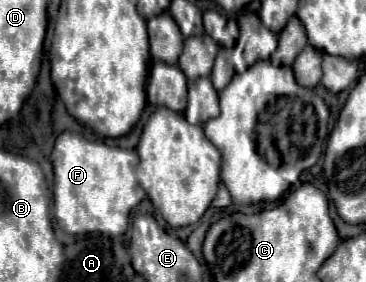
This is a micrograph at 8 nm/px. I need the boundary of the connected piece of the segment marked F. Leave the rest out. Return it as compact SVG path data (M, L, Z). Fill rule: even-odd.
M64 131L58 135L50 159L54 169L54 217L58 227L70 235L122 235L128 227L130 211L146 197L134 177L134 167L138 165L136 151L110 147L102 141L88 141L80 133Z

